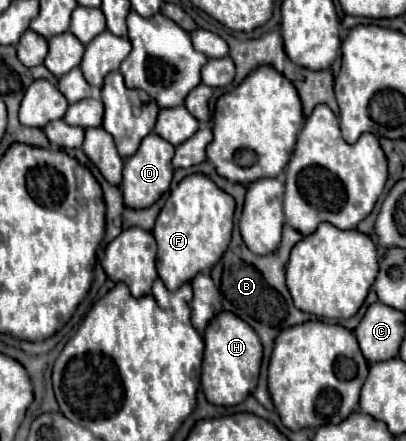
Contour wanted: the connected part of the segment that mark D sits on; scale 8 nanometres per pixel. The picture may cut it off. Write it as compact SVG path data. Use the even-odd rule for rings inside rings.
M150 133L142 139L140 149L136 151L136 155L124 159L124 179L122 179L122 197L126 201L126 205L130 205L130 209L146 209L150 205L154 205L162 193L168 191L170 181L172 181L172 157L174 157L174 147L164 141L162 137L158 137L156 133Z

